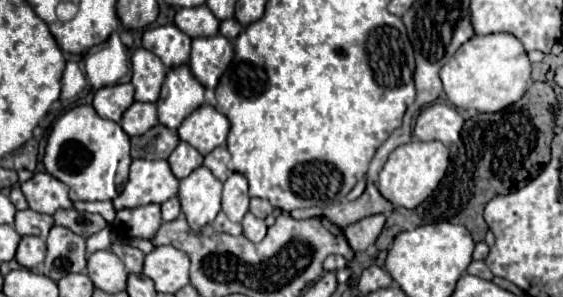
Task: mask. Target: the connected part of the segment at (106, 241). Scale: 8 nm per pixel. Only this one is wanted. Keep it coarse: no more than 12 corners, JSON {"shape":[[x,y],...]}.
{"shape":[[107,226],[87,238],[87,252],[107,250],[113,230]]}

